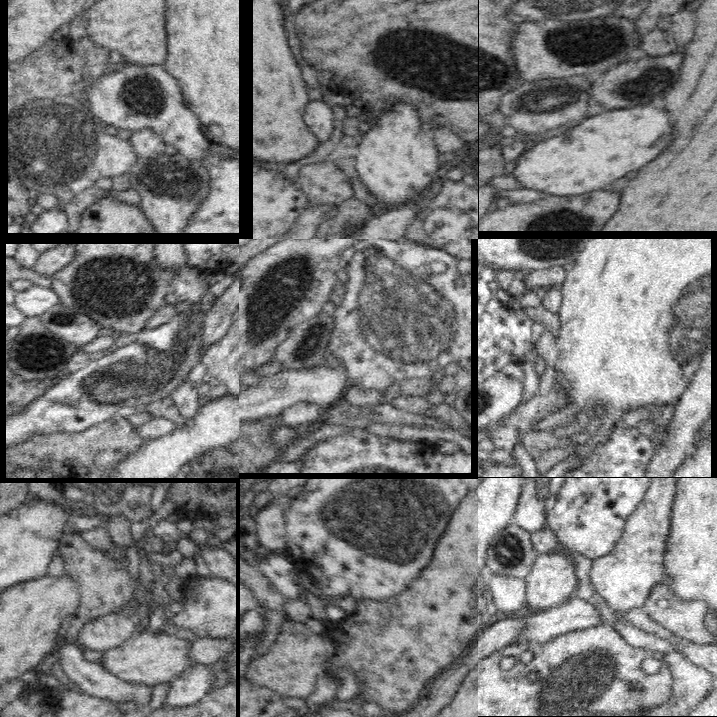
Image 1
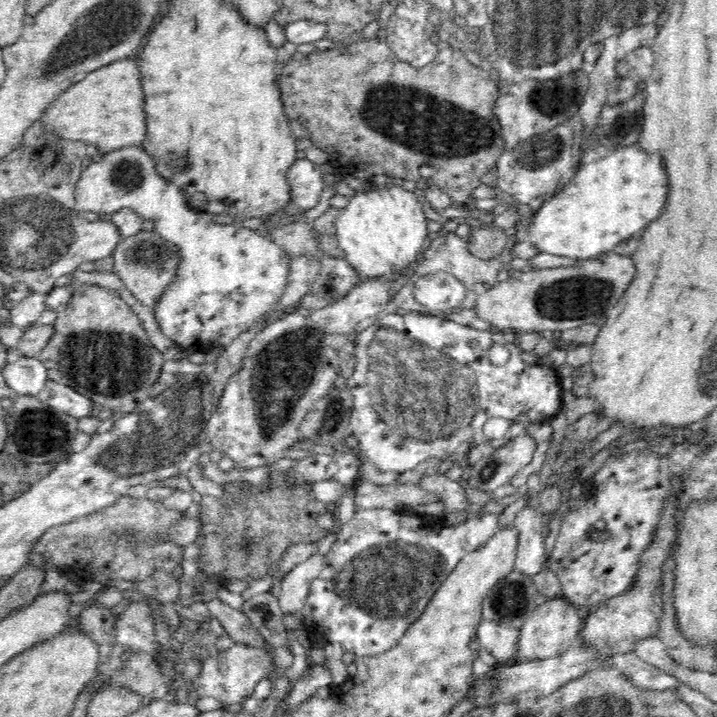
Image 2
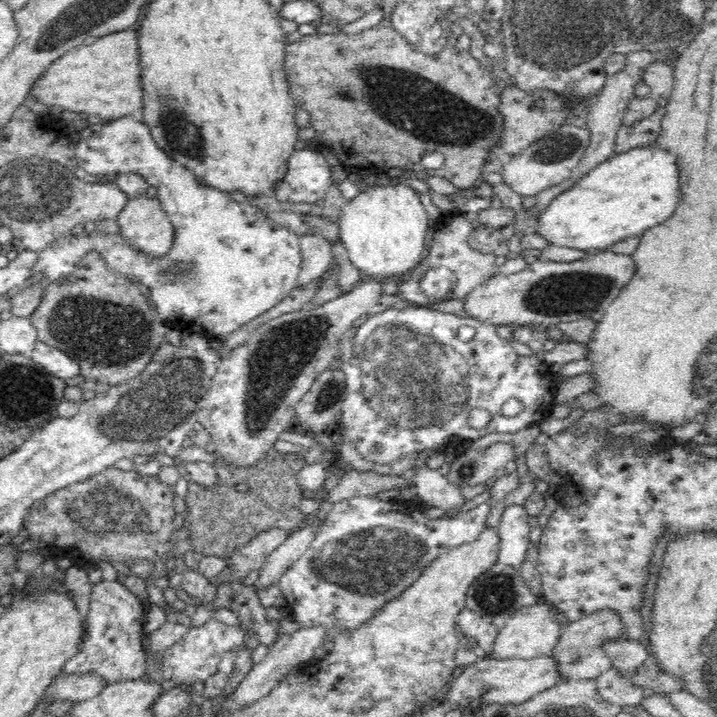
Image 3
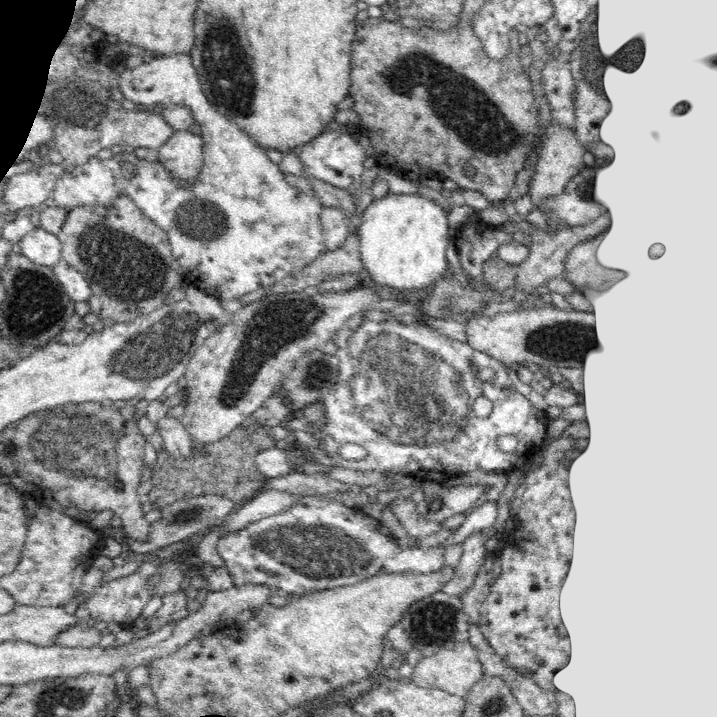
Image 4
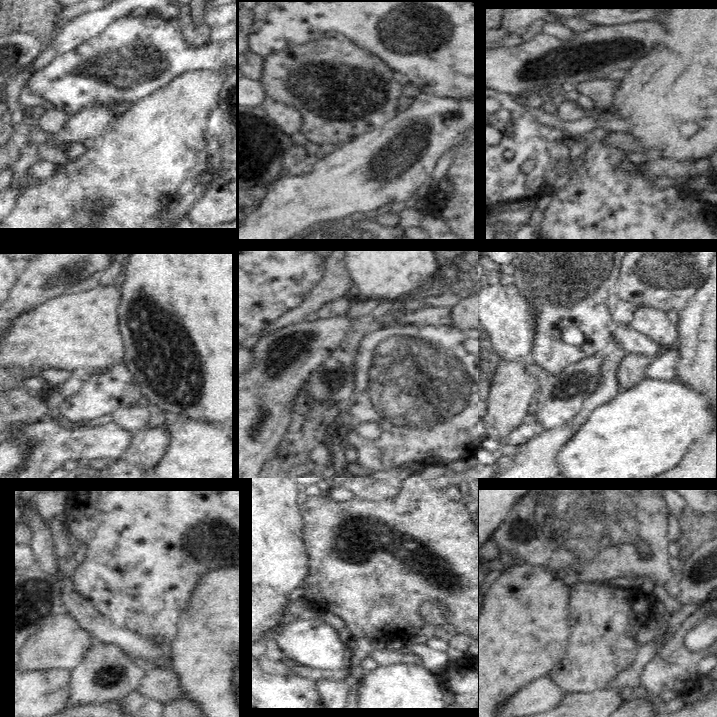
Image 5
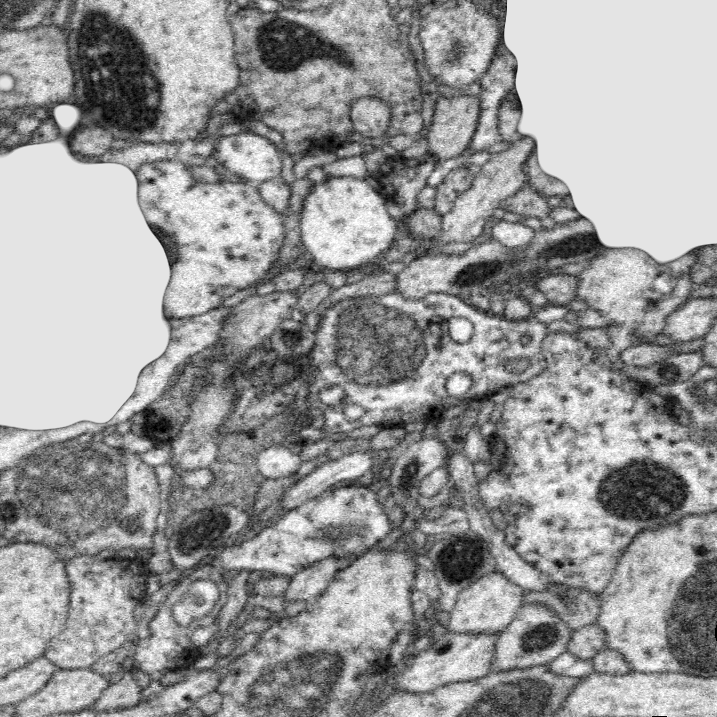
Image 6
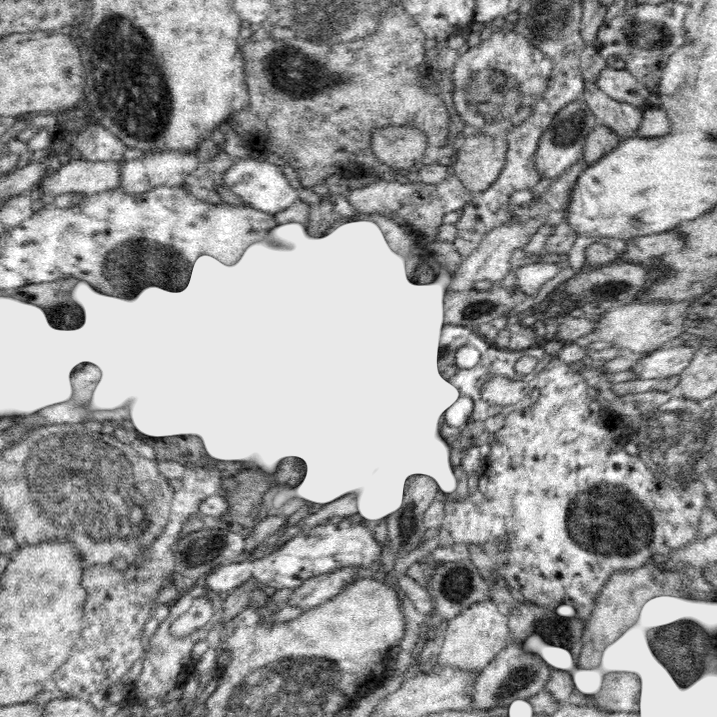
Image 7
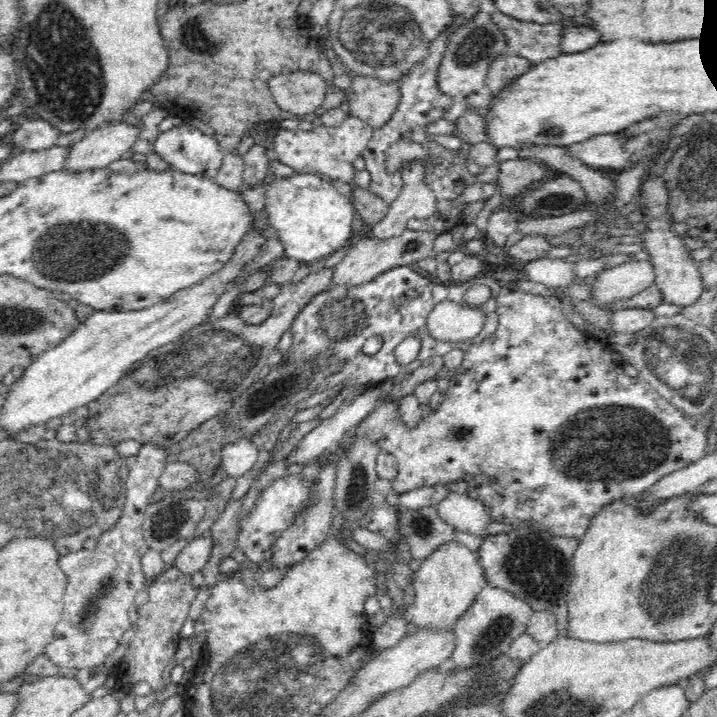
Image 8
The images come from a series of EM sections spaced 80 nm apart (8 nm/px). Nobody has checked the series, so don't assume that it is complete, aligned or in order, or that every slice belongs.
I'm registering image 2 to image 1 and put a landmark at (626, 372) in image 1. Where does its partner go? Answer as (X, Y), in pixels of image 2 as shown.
(652, 411)

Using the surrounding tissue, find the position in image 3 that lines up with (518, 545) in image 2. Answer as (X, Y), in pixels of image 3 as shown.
(506, 541)

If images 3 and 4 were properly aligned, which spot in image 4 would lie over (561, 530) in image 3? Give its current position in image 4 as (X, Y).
(514, 574)

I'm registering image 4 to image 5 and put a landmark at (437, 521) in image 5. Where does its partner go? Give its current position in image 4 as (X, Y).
(485, 65)

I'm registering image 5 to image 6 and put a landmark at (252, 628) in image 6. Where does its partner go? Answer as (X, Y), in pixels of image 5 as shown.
(37, 158)

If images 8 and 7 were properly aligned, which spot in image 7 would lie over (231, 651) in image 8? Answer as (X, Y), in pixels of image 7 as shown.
(243, 668)

